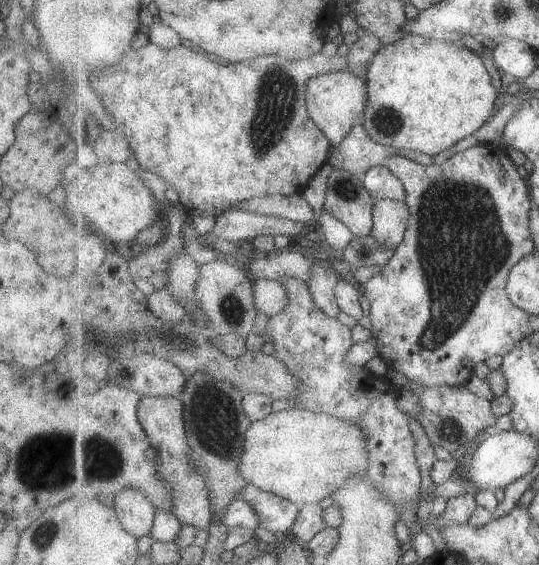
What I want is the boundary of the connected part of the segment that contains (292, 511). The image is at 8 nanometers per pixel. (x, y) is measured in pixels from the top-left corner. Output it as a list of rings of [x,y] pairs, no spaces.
[[[248,484],[239,497],[246,499],[246,503],[256,509],[260,517],[259,525],[275,535],[291,531],[302,508],[298,503],[292,503],[276,493],[264,491],[254,484]]]

